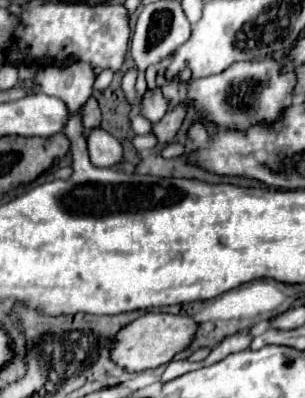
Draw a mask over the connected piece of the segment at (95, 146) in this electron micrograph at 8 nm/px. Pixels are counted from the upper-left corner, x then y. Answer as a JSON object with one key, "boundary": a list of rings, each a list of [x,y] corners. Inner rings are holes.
{"boundary":[[[92,127],[88,133],[88,153],[96,167],[114,167],[122,161],[122,145],[102,127]]]}

